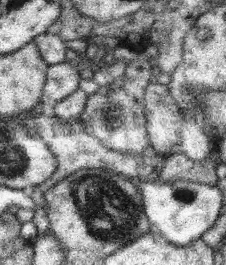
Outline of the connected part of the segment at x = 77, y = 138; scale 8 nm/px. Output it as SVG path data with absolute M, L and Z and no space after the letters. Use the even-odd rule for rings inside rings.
M42 113L33 117L33 123L35 123L37 130L36 134L49 146L51 153L53 153L57 160L55 173L47 181L41 182L41 185L38 186L41 193L47 193L49 189L53 188L53 185L57 185L58 181L83 168L104 168L105 170L113 171L129 178L140 177L140 179L144 179L145 181L157 180L168 158L168 154L157 153L151 145L141 154L126 154L120 150L108 148L101 143L99 138L85 132L81 122L75 118L62 120L57 116L47 116Z

